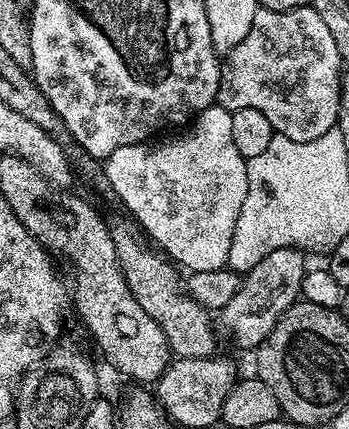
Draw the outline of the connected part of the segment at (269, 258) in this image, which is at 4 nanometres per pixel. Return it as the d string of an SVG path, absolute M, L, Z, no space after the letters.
M288 245L271 251L271 255L263 255L255 267L251 267L241 277L239 291L228 300L227 305L219 310L219 325L229 332L229 337L241 349L253 351L271 335L275 323L291 307L294 301L302 296L301 284L307 272L305 257L300 248Z

